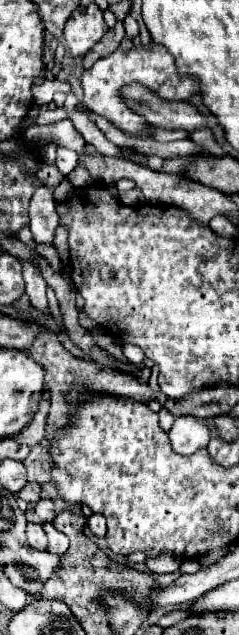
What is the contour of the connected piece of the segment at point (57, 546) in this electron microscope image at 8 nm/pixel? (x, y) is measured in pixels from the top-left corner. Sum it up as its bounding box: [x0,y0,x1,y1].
[43,524,69,556]

